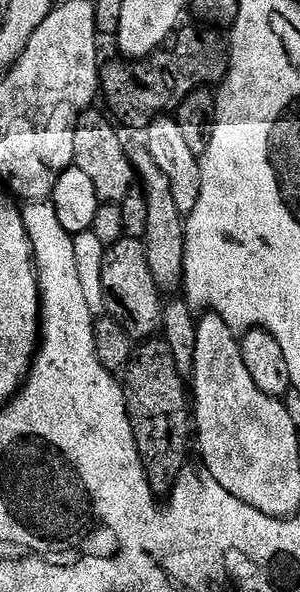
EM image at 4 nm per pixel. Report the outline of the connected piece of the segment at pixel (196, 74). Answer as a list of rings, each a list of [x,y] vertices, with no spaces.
[[[207,26],[197,28],[184,27],[177,35],[177,48],[173,53],[158,51],[152,55],[144,56],[142,60],[130,60],[118,58],[102,65],[101,68],[101,96],[107,99],[106,111],[113,117],[116,125],[127,128],[139,128],[145,130],[154,120],[166,117],[178,109],[189,94],[193,94],[198,88],[218,86],[227,77],[227,65],[229,63],[229,48],[218,36],[218,31]]]

